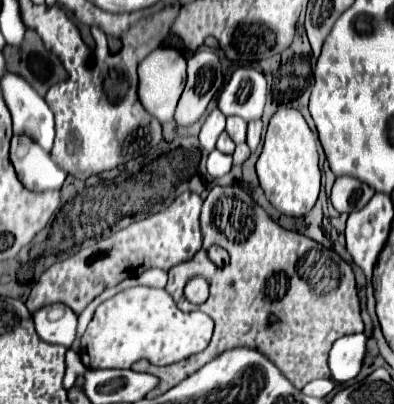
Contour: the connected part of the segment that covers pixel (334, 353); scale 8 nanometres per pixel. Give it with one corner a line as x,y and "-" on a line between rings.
352,334
342,336
334,342
328,356
328,366
331,378
346,384
354,380
360,374
362,362
366,358
366,336
364,334

